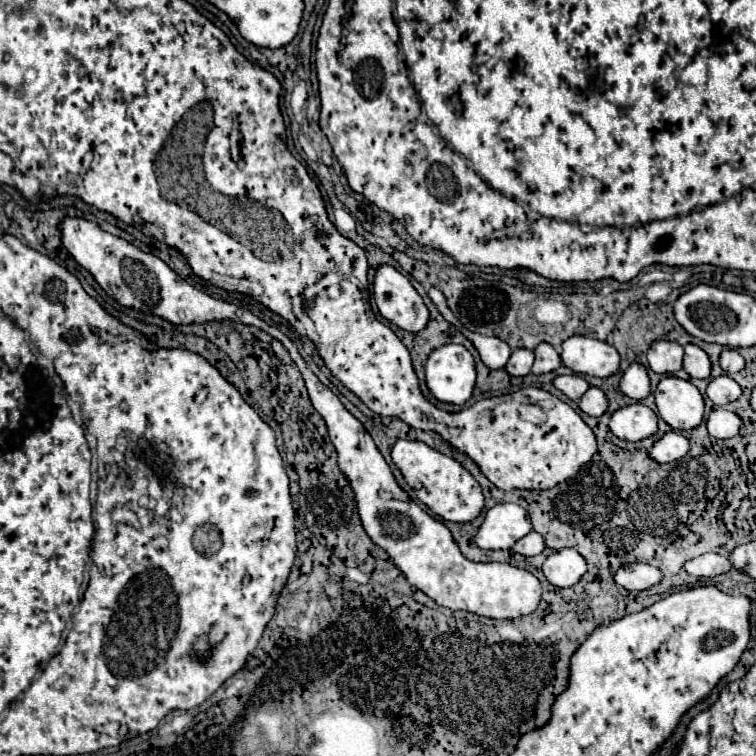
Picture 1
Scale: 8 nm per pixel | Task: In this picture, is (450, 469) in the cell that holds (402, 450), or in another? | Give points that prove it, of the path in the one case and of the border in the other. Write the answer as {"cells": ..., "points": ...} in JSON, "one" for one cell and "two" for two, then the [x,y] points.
{"cells":"one","points":[[426,459]]}

